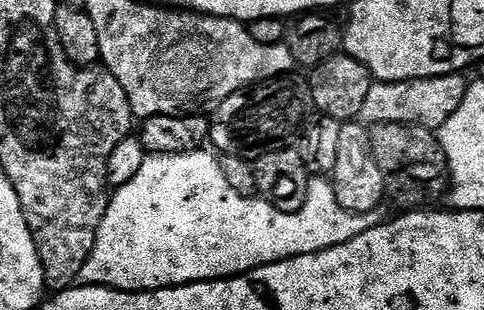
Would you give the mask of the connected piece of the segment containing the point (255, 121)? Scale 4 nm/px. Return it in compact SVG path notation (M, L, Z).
M281 76L271 78L269 82L258 82L255 86L248 87L247 90L240 90L234 96L230 96L210 118L210 142L216 145L215 149L221 155L229 154L255 160L264 154L269 154L275 150L287 150L293 145L292 142L301 137L306 123L309 121L310 113L310 91L307 81L299 82L296 76Z

